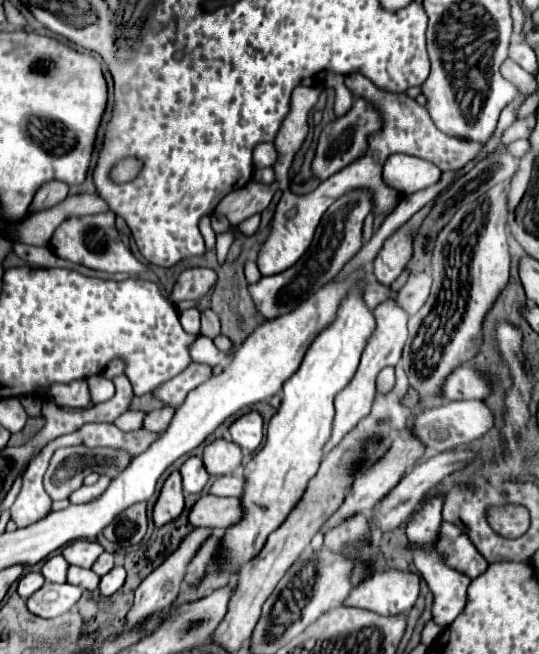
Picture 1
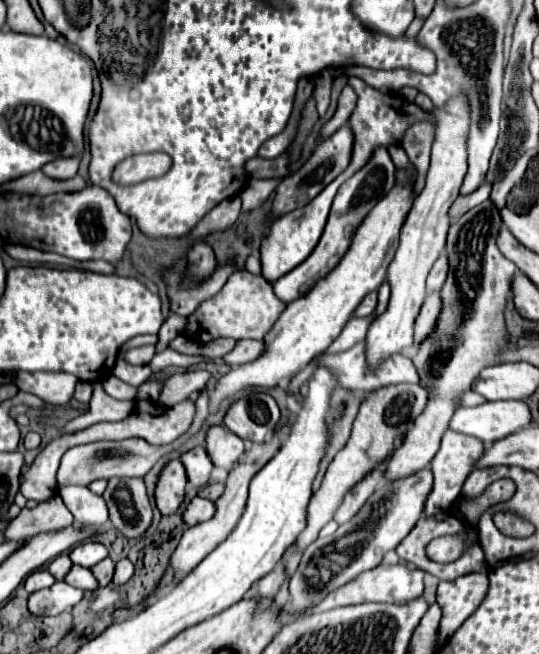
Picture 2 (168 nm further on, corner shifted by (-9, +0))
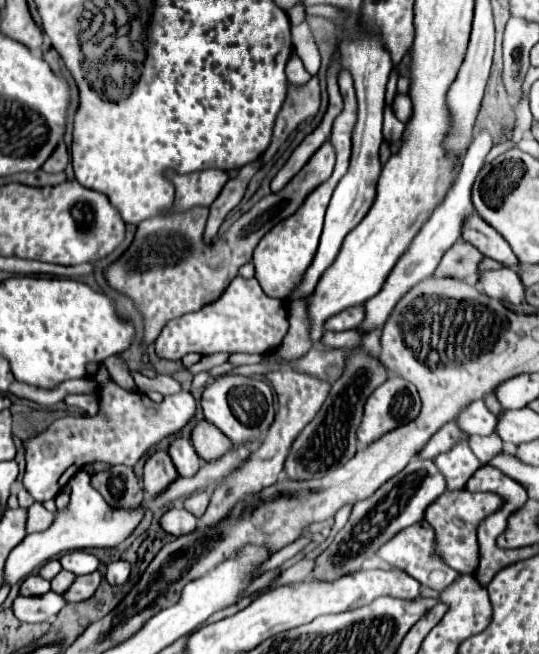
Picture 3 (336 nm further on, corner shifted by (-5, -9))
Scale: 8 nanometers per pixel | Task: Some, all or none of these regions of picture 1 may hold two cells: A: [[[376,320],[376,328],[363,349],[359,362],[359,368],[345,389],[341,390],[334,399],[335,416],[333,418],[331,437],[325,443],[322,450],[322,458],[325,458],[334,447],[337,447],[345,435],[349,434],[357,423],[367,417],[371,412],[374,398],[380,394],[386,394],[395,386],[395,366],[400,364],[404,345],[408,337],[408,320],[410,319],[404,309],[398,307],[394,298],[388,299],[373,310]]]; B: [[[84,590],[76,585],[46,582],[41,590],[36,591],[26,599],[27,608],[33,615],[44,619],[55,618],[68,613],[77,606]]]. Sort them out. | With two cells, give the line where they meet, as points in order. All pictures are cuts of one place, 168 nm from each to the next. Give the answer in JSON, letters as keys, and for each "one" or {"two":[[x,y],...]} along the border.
{"A":{"two":[[394,367],[392,365],[385,366],[378,373],[374,384],[375,390],[378,393]]},"B":"one"}

